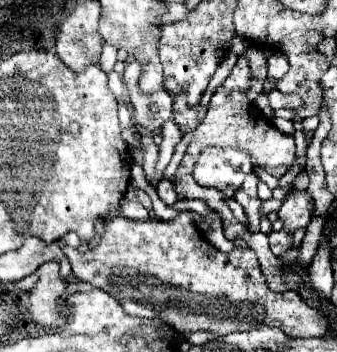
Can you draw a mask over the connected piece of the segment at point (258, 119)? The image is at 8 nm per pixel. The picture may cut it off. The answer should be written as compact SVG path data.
M242 53L238 57L236 67L232 69L232 73L226 77L226 81L216 89L216 93L212 95L210 101L210 109L208 115L204 117L204 129L196 129L192 143L189 144L173 180L182 180L186 175L192 175L194 165L197 162L200 153L204 147L208 145L216 145L216 147L234 147L234 149L242 149L246 153L250 153L252 157L252 165L264 169L266 173L274 175L274 177L282 177L288 167L294 163L294 137L292 135L284 135L280 133L270 119L266 119L258 107L254 107L248 99L246 93L252 87L252 71L250 71L250 63L246 53Z

